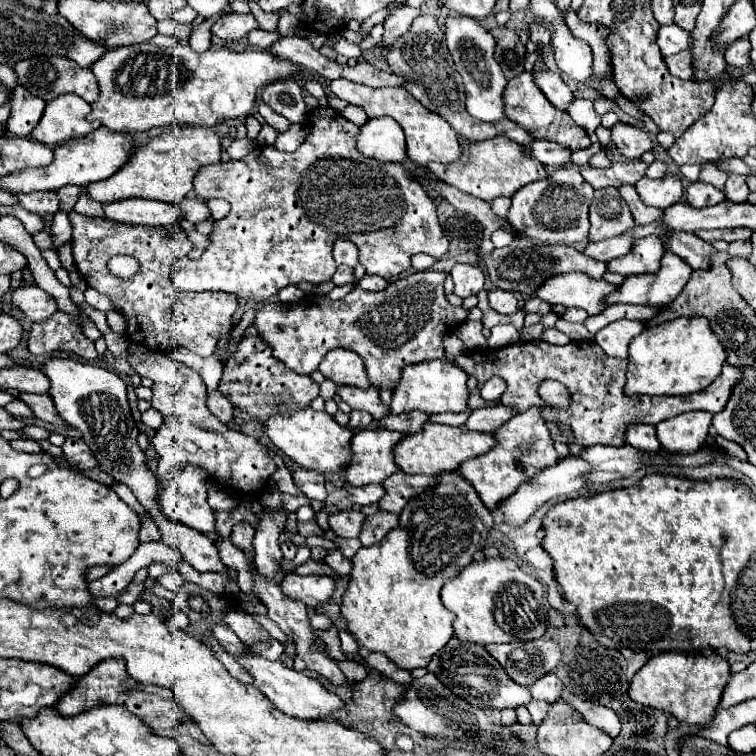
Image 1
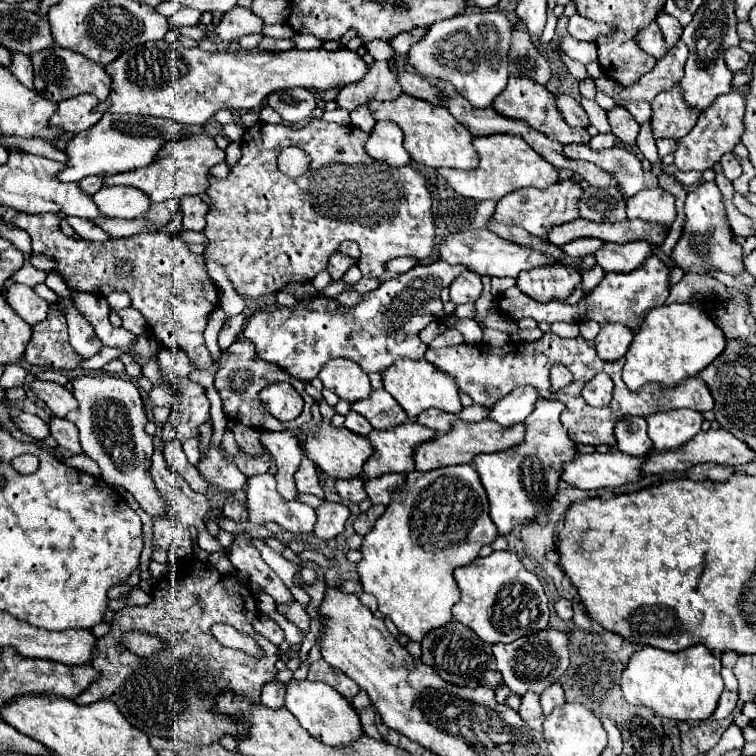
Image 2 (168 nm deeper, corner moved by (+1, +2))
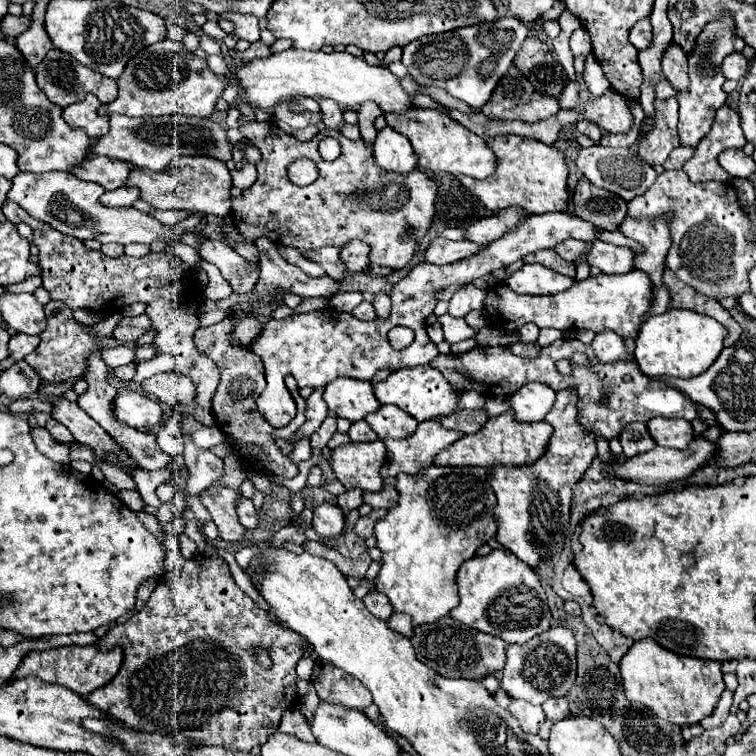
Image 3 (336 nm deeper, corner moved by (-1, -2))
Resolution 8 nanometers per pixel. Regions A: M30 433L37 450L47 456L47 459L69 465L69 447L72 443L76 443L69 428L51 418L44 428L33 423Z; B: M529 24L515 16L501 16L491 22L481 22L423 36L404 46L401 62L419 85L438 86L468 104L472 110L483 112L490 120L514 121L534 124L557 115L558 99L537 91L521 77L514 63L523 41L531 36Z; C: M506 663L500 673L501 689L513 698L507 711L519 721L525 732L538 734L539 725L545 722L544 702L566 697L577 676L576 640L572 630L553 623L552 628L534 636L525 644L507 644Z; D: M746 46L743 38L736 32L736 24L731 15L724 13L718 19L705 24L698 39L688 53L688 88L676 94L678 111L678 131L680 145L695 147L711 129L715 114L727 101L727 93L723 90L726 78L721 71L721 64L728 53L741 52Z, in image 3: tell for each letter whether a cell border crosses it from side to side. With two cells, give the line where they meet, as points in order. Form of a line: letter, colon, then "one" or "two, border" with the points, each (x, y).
A: two, border (44, 428), (58, 441), (69, 445)
B: two, border (514, 63), (498, 82), (489, 99), (480, 108), (480, 111)
C: two, border (514, 699), (522, 699), (541, 705)
D: one

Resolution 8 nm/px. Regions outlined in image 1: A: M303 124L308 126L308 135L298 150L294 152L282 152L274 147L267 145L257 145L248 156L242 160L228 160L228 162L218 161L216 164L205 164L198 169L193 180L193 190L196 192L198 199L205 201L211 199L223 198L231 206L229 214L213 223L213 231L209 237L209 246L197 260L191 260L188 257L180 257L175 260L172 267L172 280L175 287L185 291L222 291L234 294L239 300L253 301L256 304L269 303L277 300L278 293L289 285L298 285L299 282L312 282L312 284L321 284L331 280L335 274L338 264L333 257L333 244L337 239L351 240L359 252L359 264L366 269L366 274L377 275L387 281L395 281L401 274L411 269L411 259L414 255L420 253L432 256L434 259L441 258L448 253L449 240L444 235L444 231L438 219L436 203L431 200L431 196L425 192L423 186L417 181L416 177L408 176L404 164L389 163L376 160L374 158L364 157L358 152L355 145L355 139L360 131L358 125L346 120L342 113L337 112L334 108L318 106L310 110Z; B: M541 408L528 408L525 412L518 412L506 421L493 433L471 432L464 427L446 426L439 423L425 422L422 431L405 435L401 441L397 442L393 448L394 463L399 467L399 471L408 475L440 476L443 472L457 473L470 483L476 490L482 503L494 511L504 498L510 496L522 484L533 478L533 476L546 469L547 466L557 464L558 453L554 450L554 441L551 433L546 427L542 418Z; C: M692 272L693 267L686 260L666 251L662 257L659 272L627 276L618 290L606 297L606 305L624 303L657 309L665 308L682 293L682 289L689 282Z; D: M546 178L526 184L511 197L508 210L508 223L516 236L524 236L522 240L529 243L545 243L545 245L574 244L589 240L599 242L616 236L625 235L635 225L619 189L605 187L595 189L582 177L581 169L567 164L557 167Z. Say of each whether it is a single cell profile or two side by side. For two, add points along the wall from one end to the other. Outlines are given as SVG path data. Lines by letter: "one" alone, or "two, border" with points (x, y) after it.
A: one
B: two, border (493, 433), (494, 444), (480, 455), (466, 459), (457, 468), (457, 472)
C: one
D: two, border (595, 189), (588, 209), (590, 225), (588, 239)

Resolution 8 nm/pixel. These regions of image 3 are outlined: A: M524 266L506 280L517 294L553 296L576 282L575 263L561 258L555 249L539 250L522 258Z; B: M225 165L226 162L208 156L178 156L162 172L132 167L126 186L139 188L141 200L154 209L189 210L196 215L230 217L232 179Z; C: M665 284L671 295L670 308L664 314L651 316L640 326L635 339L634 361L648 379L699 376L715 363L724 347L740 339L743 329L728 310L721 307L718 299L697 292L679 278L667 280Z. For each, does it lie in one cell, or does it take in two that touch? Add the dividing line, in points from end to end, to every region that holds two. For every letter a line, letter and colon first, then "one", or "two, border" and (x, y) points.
A: two, border (525, 263), (541, 263), (555, 271), (573, 277)
B: one
C: two, border (670, 307), (691, 309), (715, 319), (726, 330), (723, 341), (724, 346)

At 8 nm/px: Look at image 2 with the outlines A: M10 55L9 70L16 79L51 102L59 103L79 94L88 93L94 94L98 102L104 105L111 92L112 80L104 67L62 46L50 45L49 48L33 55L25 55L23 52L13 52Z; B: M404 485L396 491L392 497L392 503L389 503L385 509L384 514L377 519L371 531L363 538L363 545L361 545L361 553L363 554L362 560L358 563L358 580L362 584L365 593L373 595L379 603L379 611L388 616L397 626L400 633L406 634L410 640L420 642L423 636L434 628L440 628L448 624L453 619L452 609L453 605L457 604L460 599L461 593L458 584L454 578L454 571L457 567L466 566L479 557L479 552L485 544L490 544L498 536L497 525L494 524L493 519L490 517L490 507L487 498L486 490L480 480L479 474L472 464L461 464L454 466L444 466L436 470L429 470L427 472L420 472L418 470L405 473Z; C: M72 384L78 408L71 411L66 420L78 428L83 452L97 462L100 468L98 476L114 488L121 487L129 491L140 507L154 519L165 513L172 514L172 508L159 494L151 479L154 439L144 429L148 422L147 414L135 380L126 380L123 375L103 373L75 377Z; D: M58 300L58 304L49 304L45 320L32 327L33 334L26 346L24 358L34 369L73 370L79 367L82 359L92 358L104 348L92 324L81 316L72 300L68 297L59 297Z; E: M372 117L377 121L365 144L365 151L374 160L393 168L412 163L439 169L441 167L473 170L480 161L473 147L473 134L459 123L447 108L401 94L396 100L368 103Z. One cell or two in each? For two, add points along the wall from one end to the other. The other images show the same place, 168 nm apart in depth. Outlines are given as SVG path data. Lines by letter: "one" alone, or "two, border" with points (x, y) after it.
A: two, border (31, 55), (30, 61), (33, 69), (34, 88)
B: one
C: one
D: two, border (58, 304), (57, 306), (62, 311), (67, 324), (68, 341), (82, 358)
E: two, border (377, 121), (388, 120), (400, 129), (403, 133), (403, 147), (412, 162)

